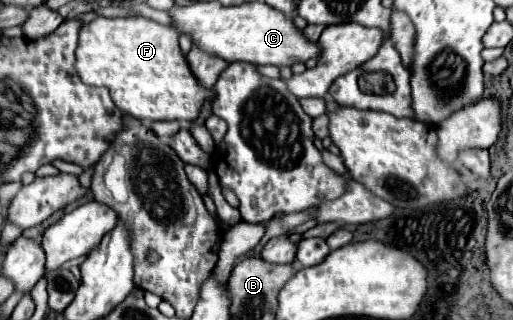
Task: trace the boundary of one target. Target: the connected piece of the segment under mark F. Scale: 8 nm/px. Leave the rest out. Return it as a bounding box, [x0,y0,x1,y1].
[76,17,214,121]

